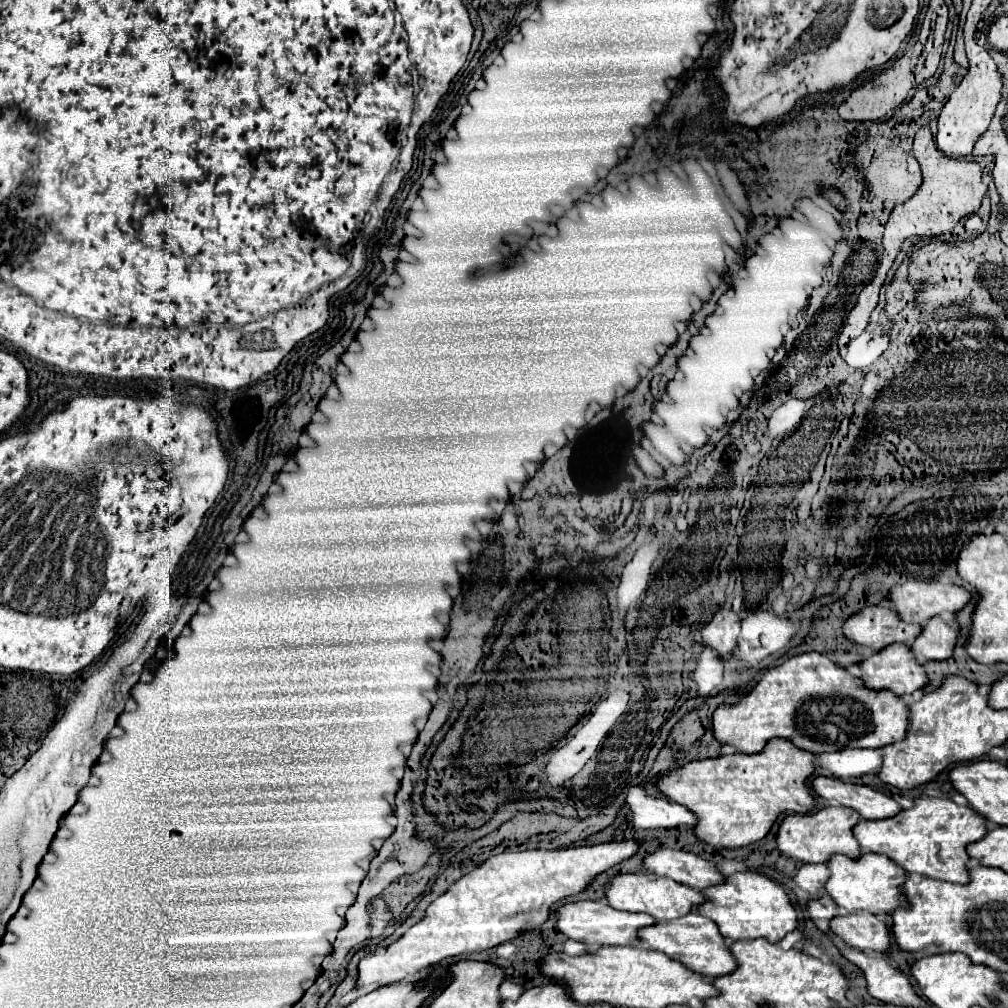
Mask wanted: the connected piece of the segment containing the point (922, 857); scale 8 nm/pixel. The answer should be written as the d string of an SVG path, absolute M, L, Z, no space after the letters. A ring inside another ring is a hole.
M915 797L911 809L901 809L895 817L879 819L879 821L867 821L861 819L853 827L853 835L859 841L859 847L863 853L881 853L887 855L893 863L901 865L907 873L921 873L925 877L941 879L941 881L951 881L951 883L965 883L967 879L967 869L965 863L969 859L965 847L973 841L979 841L987 833L985 819L975 813L967 805L957 805L951 799L941 799L941 797Z

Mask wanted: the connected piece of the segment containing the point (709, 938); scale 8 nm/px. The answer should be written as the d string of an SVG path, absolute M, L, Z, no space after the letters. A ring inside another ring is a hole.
M695 911L687 913L685 917L673 919L673 921L663 921L663 923L643 927L637 935L639 935L639 941L643 941L649 949L665 953L667 957L683 963L687 969L691 969L695 973L701 973L708 979L731 973L737 965L729 947L725 945L725 939L719 933L715 921L711 921L707 917L701 917Z

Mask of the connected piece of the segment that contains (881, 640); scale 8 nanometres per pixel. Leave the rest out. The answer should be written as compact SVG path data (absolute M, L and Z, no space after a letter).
M867 605L849 615L843 623L843 635L871 651L883 649L889 643L911 643L919 631L921 625L903 623L883 605Z

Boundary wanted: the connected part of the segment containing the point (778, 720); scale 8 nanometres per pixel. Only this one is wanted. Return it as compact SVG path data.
M799 653L785 659L781 665L763 673L761 681L739 701L721 703L713 711L711 733L719 743L739 749L739 753L759 753L769 737L791 741L795 747L809 753L839 751L845 747L883 747L893 741L901 741L907 729L907 705L891 691L867 689L855 675L837 667L821 653Z

